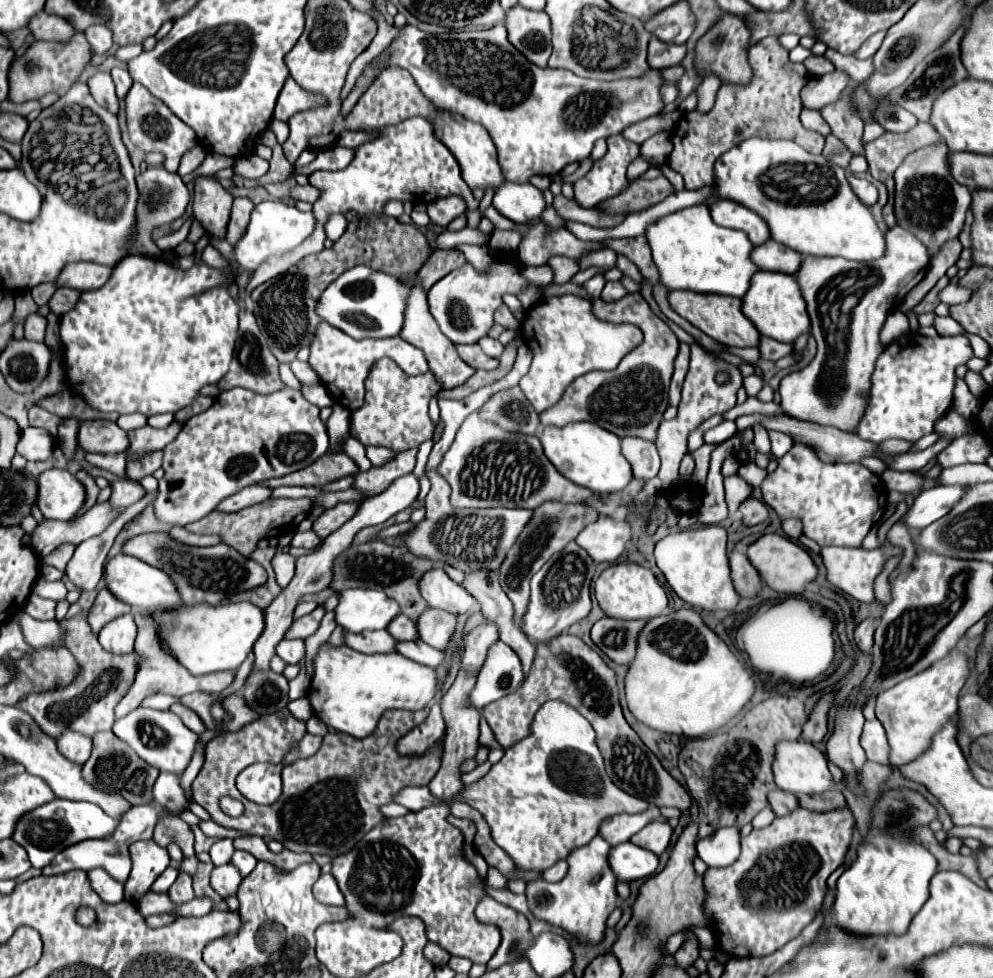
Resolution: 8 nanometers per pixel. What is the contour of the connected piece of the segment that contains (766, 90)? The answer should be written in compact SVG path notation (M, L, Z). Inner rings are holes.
M776 36L762 38L758 44L750 46L748 64L752 68L752 80L748 84L722 84L710 112L686 112L672 130L673 150L668 164L682 174L686 190L714 184L714 162L732 146L752 136L792 140L812 154L822 154L824 136L806 130L798 118L802 112L800 90L808 82L804 64L790 62L788 50L780 46Z

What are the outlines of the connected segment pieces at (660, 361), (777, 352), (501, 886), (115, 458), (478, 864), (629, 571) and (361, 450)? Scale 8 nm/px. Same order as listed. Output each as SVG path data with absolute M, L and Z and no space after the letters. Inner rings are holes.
M628 294L622 300L610 304L602 298L596 298L592 306L598 318L636 324L644 332L644 340L632 350L632 354L626 354L622 358L616 370L588 372L576 378L572 386L568 386L568 390L564 392L564 398L556 406L552 406L552 410L544 410L540 414L540 422L542 426L566 426L570 422L588 420L620 438L636 436L648 442L656 442L662 414L668 408L668 386L680 342L670 326L652 312L642 294Z
M764 336L764 338L760 340L758 350L760 350L760 356L762 356L764 360L776 362L776 360L780 360L782 356L792 354L792 344L782 344L782 342L776 342L774 338L766 338L766 336Z
M490 868L488 870L488 880L486 884L492 888L492 890L508 890L508 878L502 876L496 868Z
M86 454L86 460L90 464L96 464L100 468L110 470L118 478L126 478L126 472L124 472L126 470L126 454L108 454L108 456L102 456L102 454Z
M464 843L464 856L471 862L478 871L481 878L485 878L487 875L488 864L484 858L474 849L472 844Z
M620 562L620 564L608 566L598 576L594 584L594 594L604 614L618 620L638 620L638 618L650 620L658 616L662 610L666 610L668 606L668 596L664 588L656 582L656 576L652 574L652 570L632 562Z
M348 436L346 440L342 440L340 450L346 452L346 454L356 462L356 466L358 466L360 470L368 470L368 466L372 466L370 460L368 460L368 456L366 456L366 448L364 448L356 438Z

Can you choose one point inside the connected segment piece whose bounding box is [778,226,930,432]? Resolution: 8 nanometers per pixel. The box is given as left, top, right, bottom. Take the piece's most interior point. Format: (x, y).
(848, 302)

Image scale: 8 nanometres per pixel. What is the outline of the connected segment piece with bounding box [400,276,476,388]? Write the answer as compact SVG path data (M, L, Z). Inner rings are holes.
M412 276L412 278L404 280L404 282L412 286L412 298L408 300L408 314L406 314L404 330L400 332L400 336L402 336L406 342L418 346L418 348L424 352L424 356L426 356L426 360L428 360L428 364L430 364L430 372L436 376L436 380L440 382L442 388L456 388L456 386L462 386L476 370L474 370L472 366L468 366L468 364L456 354L454 344L440 332L436 320L434 320L432 314L428 312L426 292L424 292L424 288L420 286L418 276Z

